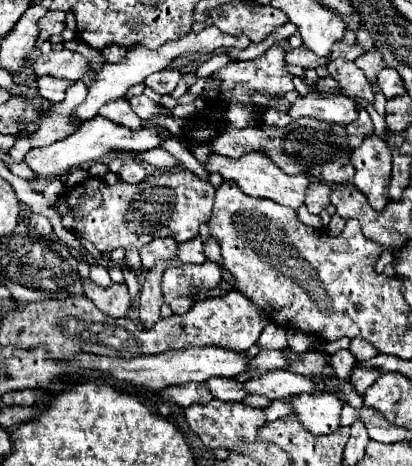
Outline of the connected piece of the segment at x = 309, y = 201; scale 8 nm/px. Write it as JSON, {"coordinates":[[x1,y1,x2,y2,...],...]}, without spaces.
{"coordinates":[[312,182,306,190,306,208,312,214,320,214,330,204,330,186,324,182]]}

